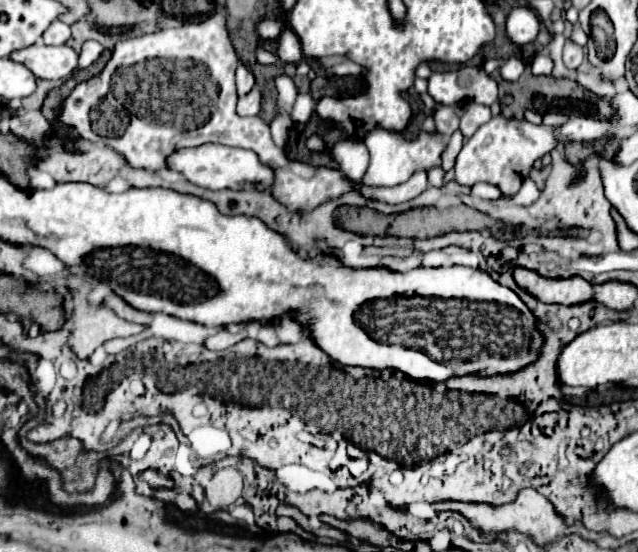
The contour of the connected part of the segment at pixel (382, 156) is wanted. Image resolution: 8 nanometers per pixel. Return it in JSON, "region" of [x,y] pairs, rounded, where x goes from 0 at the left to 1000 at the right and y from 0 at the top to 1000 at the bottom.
{"region":[[[585,234],[569,252],[578,277],[582,277],[582,299],[569,321],[572,335],[600,335],[616,339],[622,332],[635,332],[650,310],[663,310],[672,303],[691,299],[691,274],[697,270],[697,252],[691,245],[672,245],[660,241],[650,255],[638,255],[622,241],[613,241],[607,234]]]}

